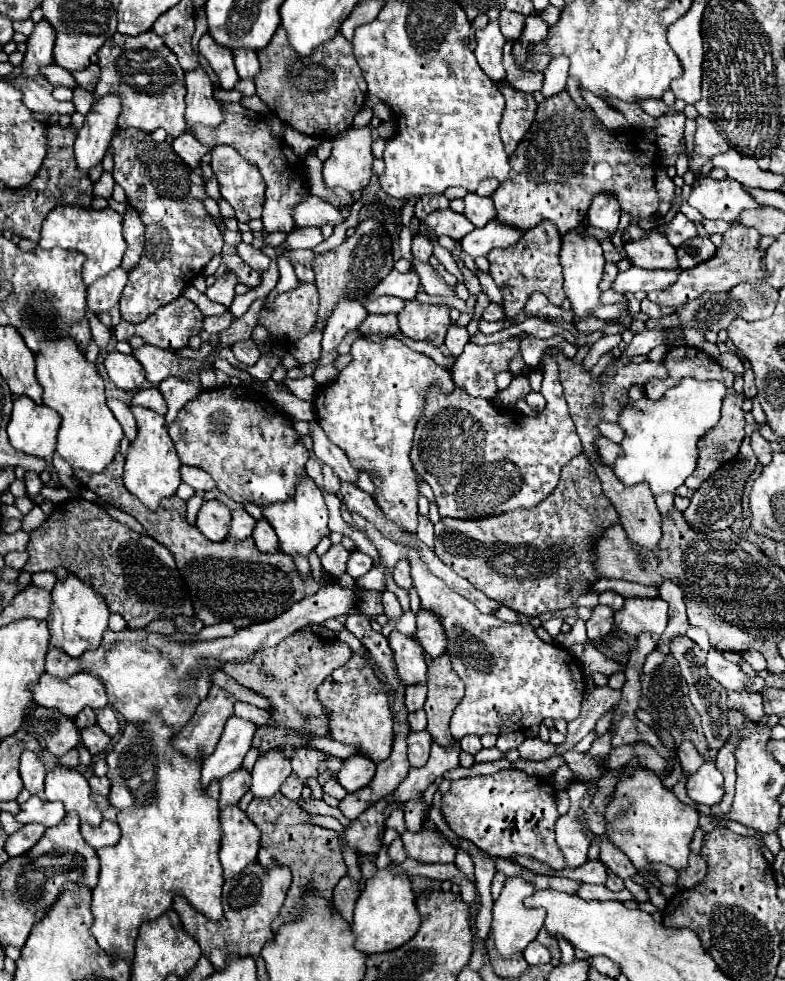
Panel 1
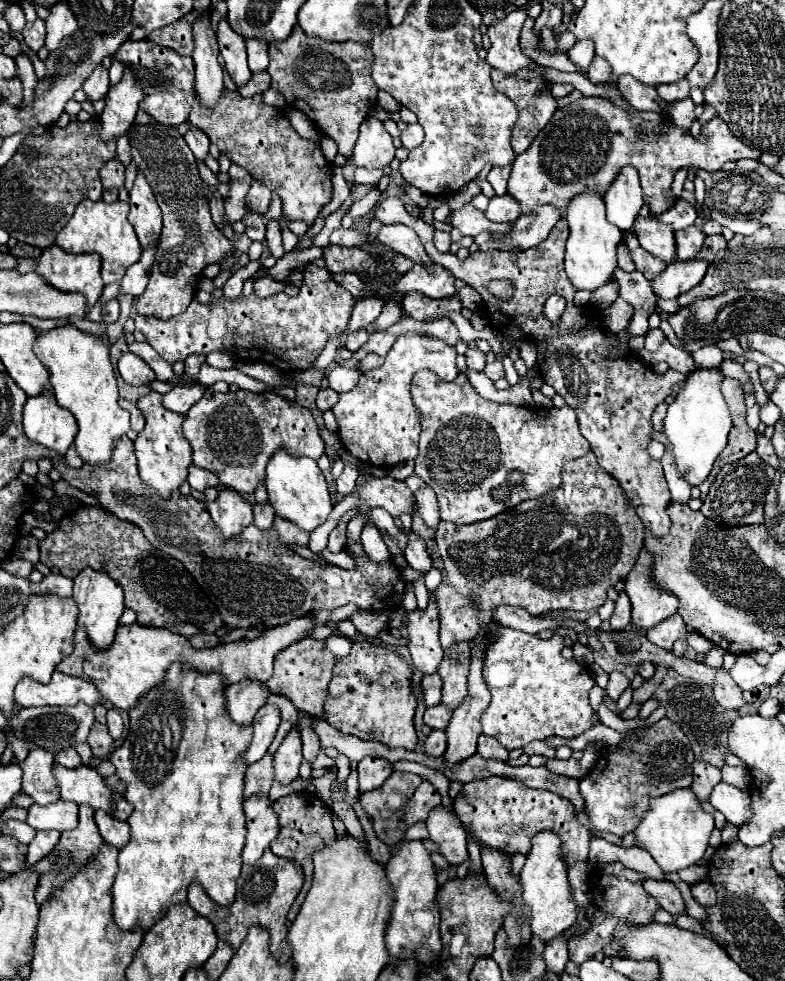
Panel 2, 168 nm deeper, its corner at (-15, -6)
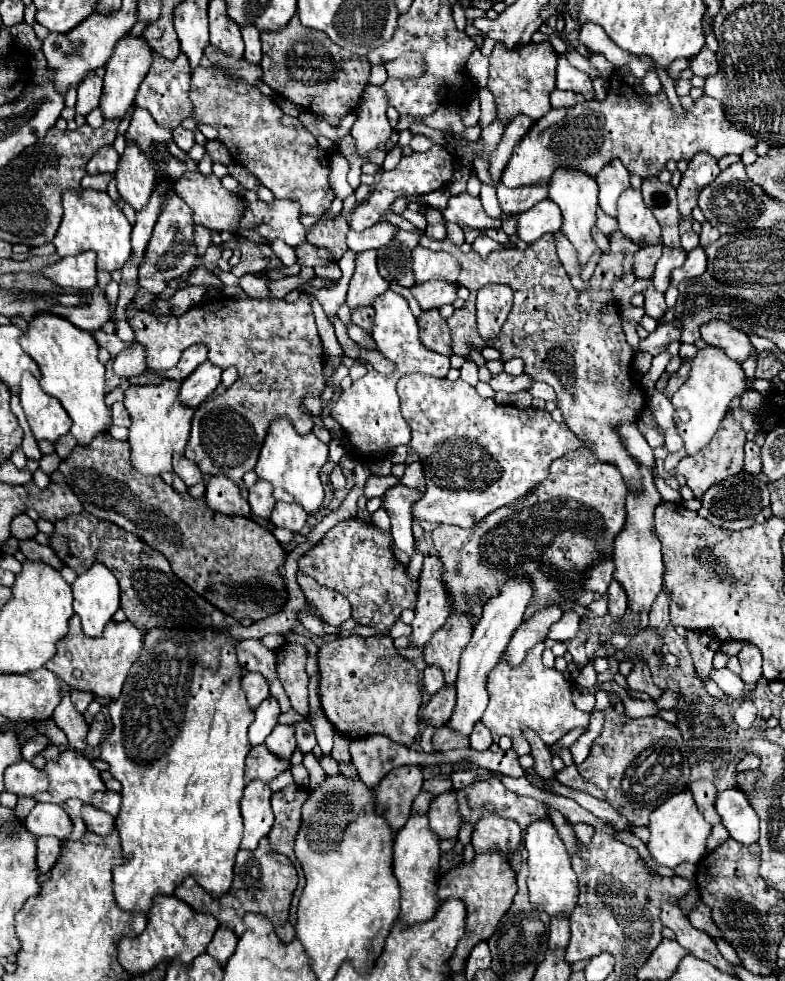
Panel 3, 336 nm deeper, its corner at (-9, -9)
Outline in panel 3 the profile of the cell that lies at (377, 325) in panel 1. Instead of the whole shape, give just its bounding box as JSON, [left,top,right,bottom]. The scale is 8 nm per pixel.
[352,306,374,330]

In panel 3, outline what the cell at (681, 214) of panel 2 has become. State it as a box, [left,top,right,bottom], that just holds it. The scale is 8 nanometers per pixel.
[678,152,722,218]

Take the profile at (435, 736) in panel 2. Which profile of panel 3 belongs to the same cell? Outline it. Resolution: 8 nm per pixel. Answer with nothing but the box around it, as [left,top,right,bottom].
[434,726,470,752]

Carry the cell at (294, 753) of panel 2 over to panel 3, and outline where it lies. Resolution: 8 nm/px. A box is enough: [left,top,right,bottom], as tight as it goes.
[266,724,296,760]

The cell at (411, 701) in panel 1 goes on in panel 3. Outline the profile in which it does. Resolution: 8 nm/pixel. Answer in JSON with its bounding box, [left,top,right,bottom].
[424,666,444,694]

